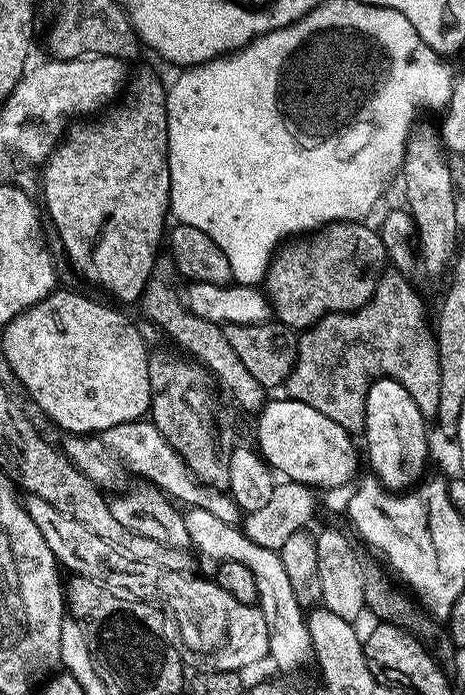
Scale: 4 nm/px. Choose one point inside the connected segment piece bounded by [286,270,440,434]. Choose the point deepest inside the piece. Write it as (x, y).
(338, 358)

